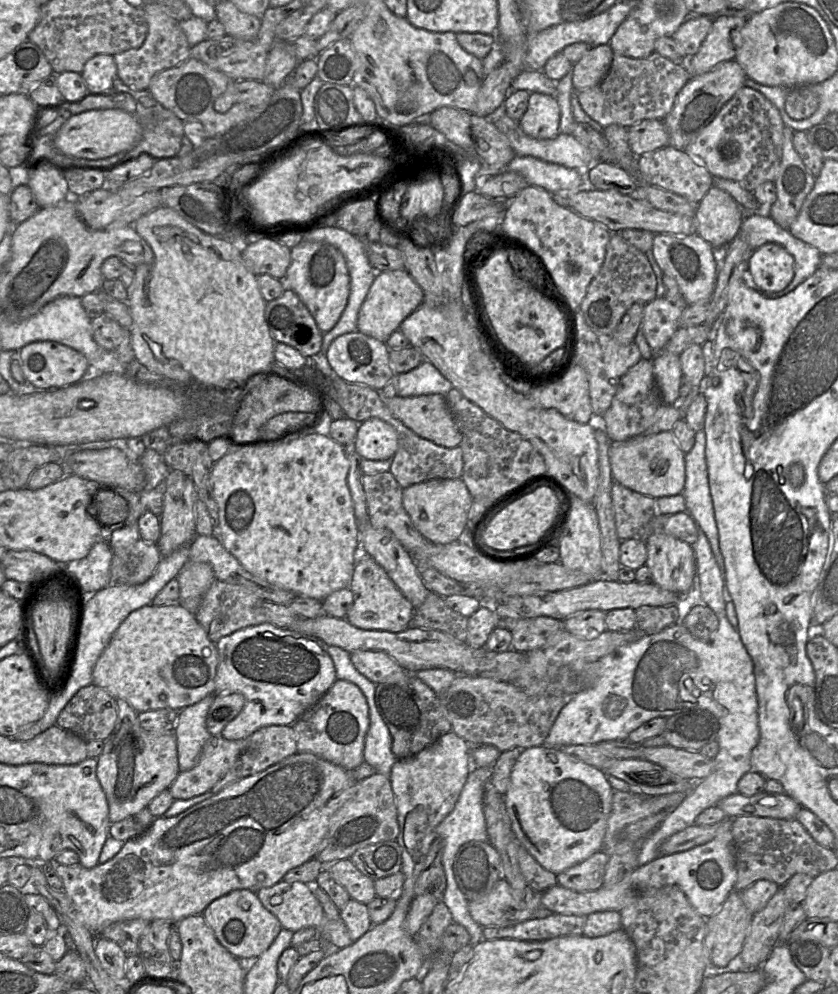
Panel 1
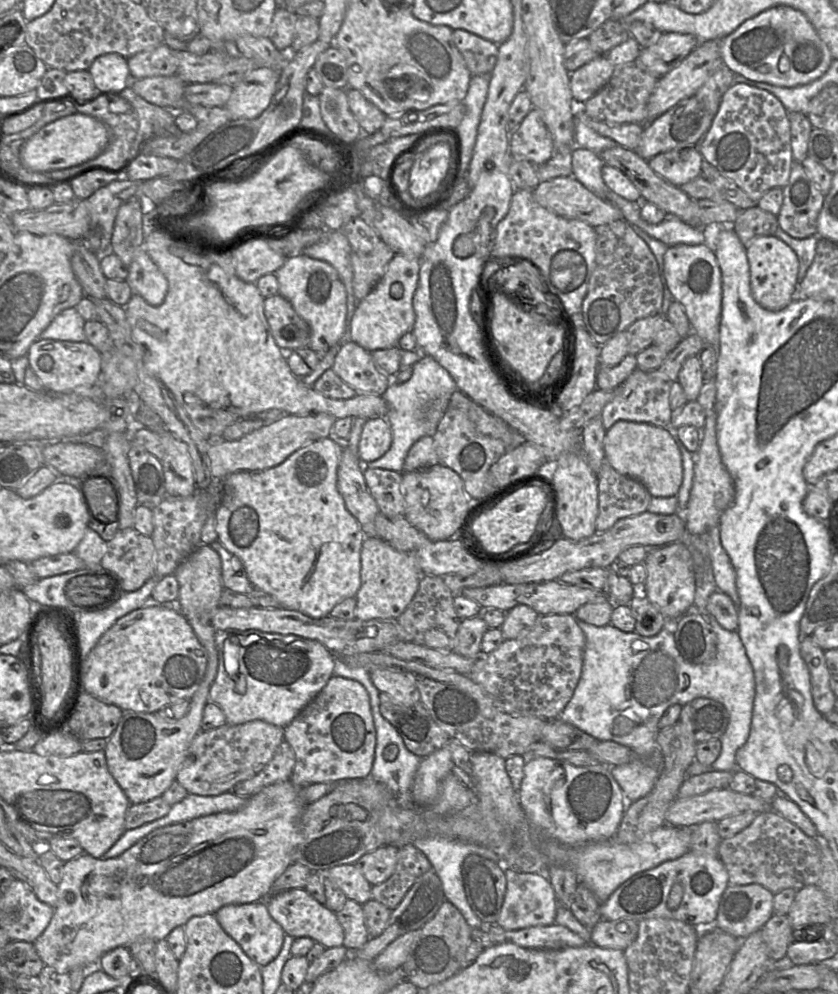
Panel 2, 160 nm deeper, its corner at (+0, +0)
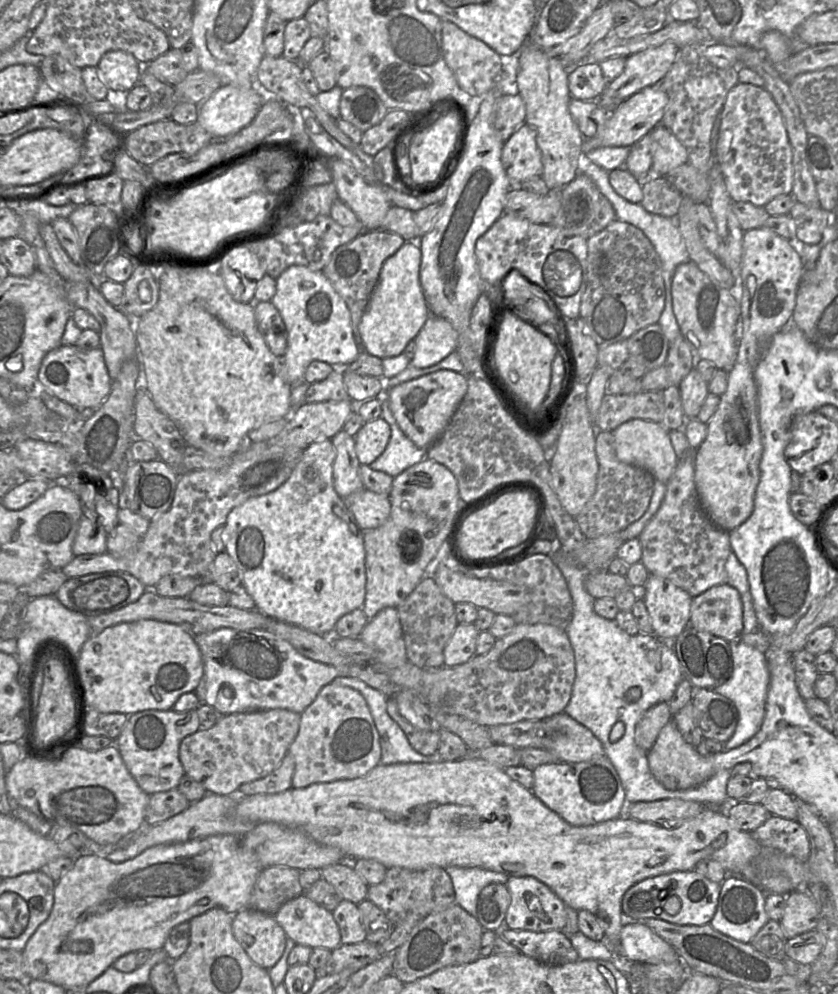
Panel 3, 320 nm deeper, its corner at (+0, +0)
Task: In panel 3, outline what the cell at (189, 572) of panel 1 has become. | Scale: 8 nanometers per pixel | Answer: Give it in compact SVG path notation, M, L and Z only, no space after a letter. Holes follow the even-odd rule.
M149 709L128 715L126 723L114 740L122 759L147 794L177 788L185 772L179 760L181 741L200 729L197 709L186 712Z

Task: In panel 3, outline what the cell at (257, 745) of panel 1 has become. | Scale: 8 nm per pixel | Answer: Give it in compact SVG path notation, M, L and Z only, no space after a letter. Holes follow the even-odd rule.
M287 753L273 772L263 778L242 784L239 787L239 794L248 796L284 792L292 787L294 771L294 758Z

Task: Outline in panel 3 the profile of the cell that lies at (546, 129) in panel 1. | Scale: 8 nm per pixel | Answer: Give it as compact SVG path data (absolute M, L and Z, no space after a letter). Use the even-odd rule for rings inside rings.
M526 122L504 142L501 162L512 183L521 184L532 176L541 176L543 164L535 130Z

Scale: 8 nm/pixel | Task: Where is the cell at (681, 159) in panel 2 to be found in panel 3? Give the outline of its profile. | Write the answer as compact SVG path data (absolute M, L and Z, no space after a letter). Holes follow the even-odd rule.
M663 125L652 132L653 151L651 172L665 176L670 170L687 163L687 151L679 140Z

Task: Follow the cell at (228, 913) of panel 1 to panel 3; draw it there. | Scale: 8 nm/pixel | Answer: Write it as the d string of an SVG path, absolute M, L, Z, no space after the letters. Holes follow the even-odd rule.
M243 909L233 916L232 932L249 958L269 970L281 958L286 946L286 934L274 916Z

